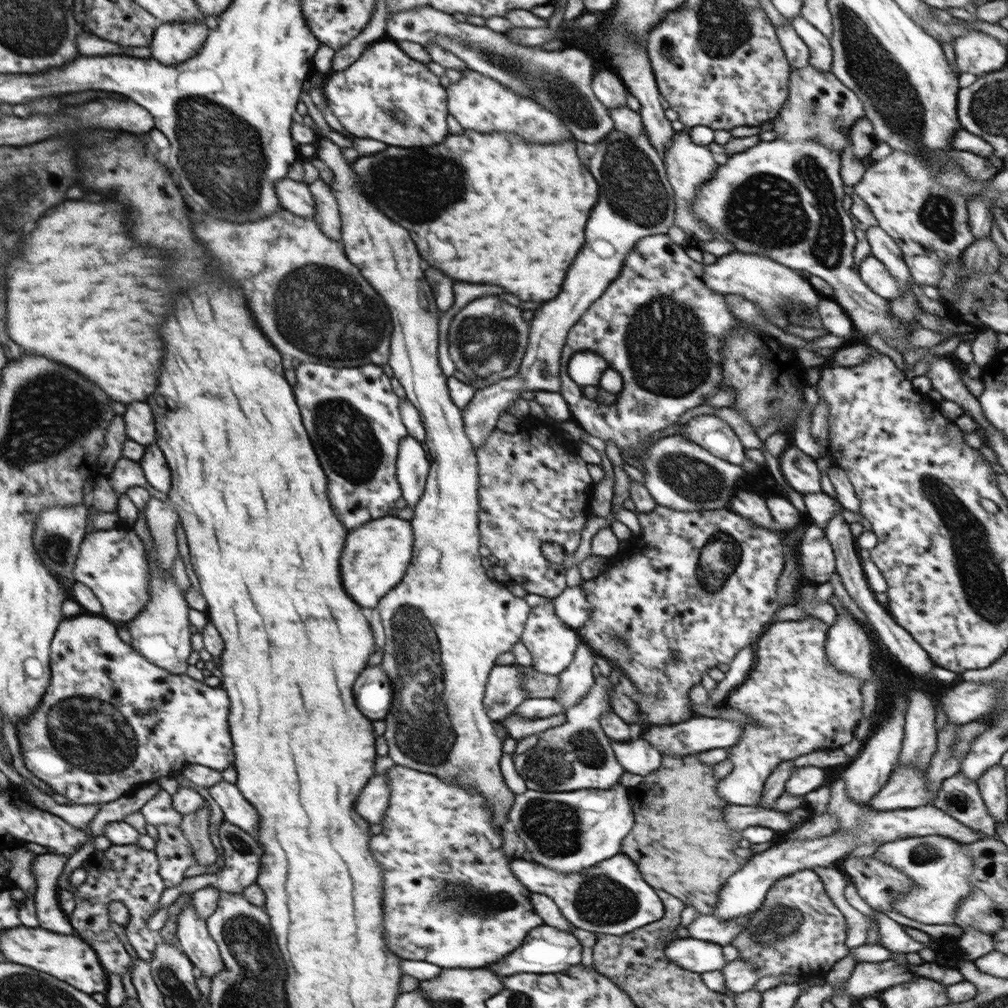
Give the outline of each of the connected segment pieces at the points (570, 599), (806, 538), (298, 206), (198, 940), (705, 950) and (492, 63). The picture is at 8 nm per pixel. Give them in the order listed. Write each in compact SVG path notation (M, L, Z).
M582 581L575 587L567 586L553 598L555 613L560 620L574 629L579 629L590 616L591 606L581 588Z
M809 524L799 544L799 565L804 579L815 583L828 582L835 572L835 554L826 538L825 529Z
M286 177L279 180L275 187L282 208L302 218L314 218L314 197L308 184Z
M189 900L177 920L177 939L181 951L191 960L195 971L212 976L222 971L222 957L216 941L210 936L207 922L196 914Z
M692 937L670 941L663 952L670 962L698 975L714 970L722 972L728 964L722 955L722 946Z
M420 7L410 11L394 13L387 20L385 38L397 41L408 41L421 44L424 48L430 43L442 47L444 50L455 54L460 60L467 64L468 68L484 76L497 80L506 88L513 90L520 96L530 97L538 101L550 112L556 113L559 119L570 129L575 141L582 141L596 145L606 138L614 129L615 122L612 120L611 112L596 98L591 84L595 73L592 59L582 49L566 46L561 49L548 50L540 46L524 46L512 42L504 33L495 32L486 26L470 24L467 21L459 22L450 14L440 12L432 7Z

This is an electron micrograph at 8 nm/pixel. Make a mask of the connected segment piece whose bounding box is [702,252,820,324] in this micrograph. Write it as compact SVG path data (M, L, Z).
M732 252L730 254L722 256L720 258L717 258L717 261L714 264L709 264L709 265L705 266L704 276L702 276L702 283L704 283L704 285L706 285L706 287L708 287L708 289L710 289L710 291L718 292L720 295L722 295L722 294L741 294L742 296L744 296L744 298L751 300L755 306L756 306L756 304L758 304L758 306L760 306L760 308L763 308L764 310L766 310L766 312L769 312L770 314L772 314L772 316L778 316L778 318L786 318L788 320L789 324L791 324L791 320L789 320L788 312L785 312L783 310L783 308L781 308L782 304L784 304L784 303L803 304L803 307L807 310L807 313L814 313L815 315L818 315L817 304L818 304L818 301L820 298L820 293L817 292L811 286L809 280L806 280L805 278L803 278L803 276L800 275L799 272L796 272L793 269L786 267L784 264L780 264L778 261L772 260L771 258L768 258L766 256L760 256L760 255L756 255L756 254L752 255L750 253Z

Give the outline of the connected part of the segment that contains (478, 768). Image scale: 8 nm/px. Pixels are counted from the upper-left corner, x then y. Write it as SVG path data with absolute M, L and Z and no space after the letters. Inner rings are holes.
M320 136L316 145L318 149L314 157L322 160L334 173L334 183L330 188L338 201L340 242L345 255L358 267L362 277L378 292L390 310L392 329L388 363L405 389L407 399L420 413L426 431L425 442L430 450L431 467L425 489L418 504L413 507L414 514L409 520L414 533L412 558L402 580L380 599L377 606L385 630L381 667L394 689L392 708L384 720L386 732L383 736L390 748L388 756L394 765L471 786L489 802L492 825L502 830L506 823L510 827L508 817L515 794L508 788L500 770L503 738L497 735L495 723L486 713L484 696L495 659L503 652L511 651L521 640L531 608L523 598L514 596L507 584L492 580L489 571L482 567L478 551L481 542L478 530L480 483L477 454L464 432L461 408L452 402L447 377L438 364L438 321L441 312L424 278L424 270L420 268L422 258L418 256L416 244L406 229L390 221L370 203L370 198L362 192L359 176L352 170L353 162L349 163L342 156L342 148Z

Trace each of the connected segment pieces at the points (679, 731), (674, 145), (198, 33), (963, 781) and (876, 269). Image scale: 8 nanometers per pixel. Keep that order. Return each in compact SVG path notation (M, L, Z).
M700 715L679 724L650 726L650 730L642 734L642 738L646 742L650 742L664 755L688 757L718 748L729 749L738 740L742 740L742 732L744 732L742 722L733 722L722 718L707 718Z
M675 132L673 139L667 142L666 152L662 155L667 170L667 179L673 188L676 199L676 213L674 216L674 225L682 227L687 234L686 245L702 251L707 242L714 240L714 233L706 227L700 219L694 217L692 213L692 204L695 199L696 189L715 173L720 166L712 157L712 151L707 146L694 143L690 139L688 132Z
M205 20L201 23L188 21L161 24L153 34L153 42L148 46L152 50L151 57L168 66L191 59L200 52L210 31Z
M960 772L943 782L933 805L972 831L984 837L996 837L996 823L987 811L977 783Z
M870 254L862 260L858 268L860 279L872 292L882 298L893 299L899 295L900 287L894 281L894 277L888 273L888 269L880 262L880 259Z

